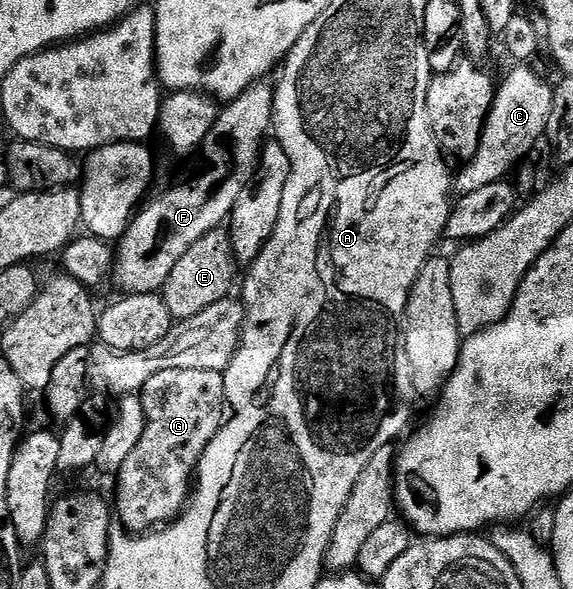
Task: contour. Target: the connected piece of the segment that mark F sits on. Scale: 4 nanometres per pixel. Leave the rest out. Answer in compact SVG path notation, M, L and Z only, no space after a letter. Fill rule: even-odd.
M257 81L239 98L222 107L215 126L202 144L201 158L209 167L186 184L167 189L158 200L150 199L134 215L129 229L116 241L111 284L131 296L160 293L179 258L199 238L216 231L228 219L240 191L256 172L261 149L272 127L275 96L270 81Z

